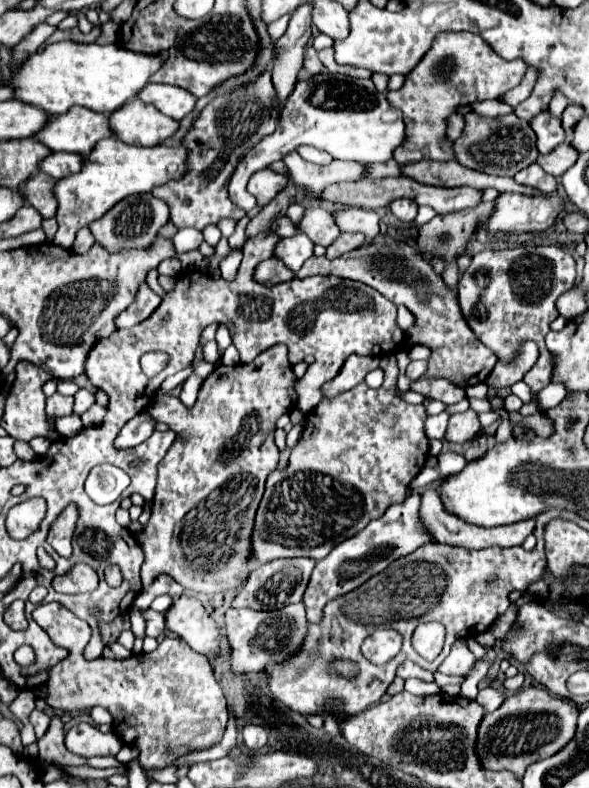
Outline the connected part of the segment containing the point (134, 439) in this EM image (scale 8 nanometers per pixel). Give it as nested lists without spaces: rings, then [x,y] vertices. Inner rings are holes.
[[[138,413],[134,419],[130,419],[114,439],[116,449],[132,449],[146,441],[154,431],[154,419],[150,413]]]

